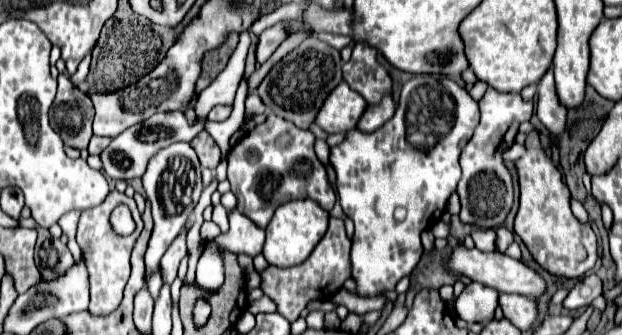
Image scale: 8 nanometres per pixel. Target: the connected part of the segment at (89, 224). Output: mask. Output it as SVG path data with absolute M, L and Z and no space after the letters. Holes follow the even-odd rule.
M111 190L103 204L99 204L95 208L89 208L89 210L83 210L75 238L77 238L77 244L81 246L81 252L83 252L83 258L85 258L85 264L87 264L87 272L89 272L89 294L91 294L89 312L91 314L105 316L105 314L113 312L121 304L123 288L125 288L125 284L129 280L129 272L131 272L129 256L131 256L133 244L135 244L135 240L137 240L141 230L143 230L143 220L141 220L141 214L139 214L137 206L135 206L135 200L125 196L125 194L121 194L121 192L117 192L117 190ZM117 204L127 204L131 214L133 214L133 220L137 224L135 232L129 234L129 236L117 236L111 230L109 214L113 212L113 208Z

